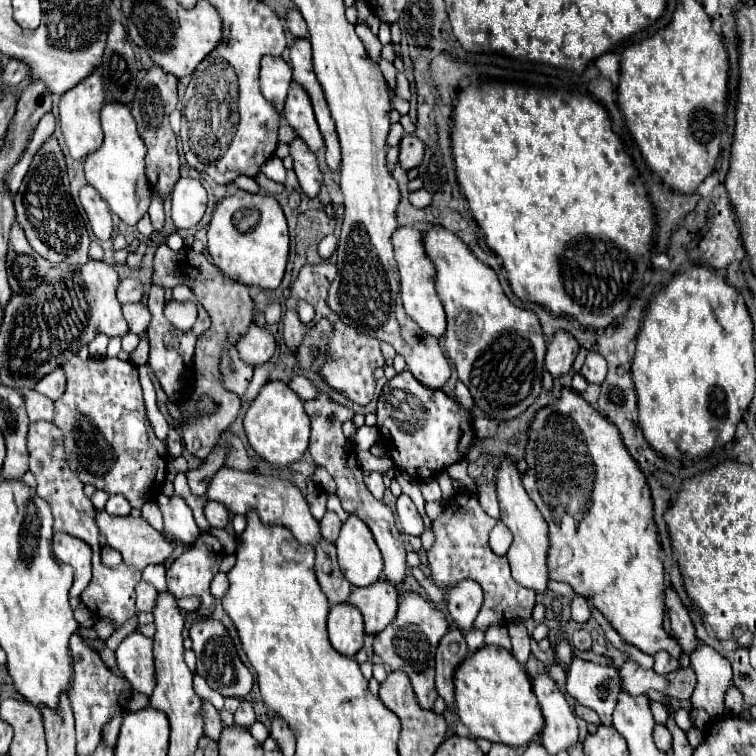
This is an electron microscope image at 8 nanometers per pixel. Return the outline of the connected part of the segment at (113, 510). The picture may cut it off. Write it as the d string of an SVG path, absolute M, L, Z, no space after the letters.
M111 495L109 501L107 501L105 511L109 515L121 515L121 517L125 517L125 515L131 513L131 505L127 503L127 499L123 499L123 495Z

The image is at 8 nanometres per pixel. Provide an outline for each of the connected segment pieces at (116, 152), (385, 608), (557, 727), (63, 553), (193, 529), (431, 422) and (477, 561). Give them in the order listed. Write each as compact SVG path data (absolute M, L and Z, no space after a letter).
M107 103L101 111L101 123L105 141L99 151L91 153L85 159L85 179L99 191L99 195L109 203L111 211L121 221L125 221L127 225L137 225L137 221L147 213L152 196L152 188L147 183L145 172L147 147L137 135L131 111L121 103Z
M383 579L373 583L373 587L355 587L349 595L349 603L361 611L367 633L383 631L395 619L399 605L395 589Z
M539 671L533 679L533 691L539 699L545 729L541 735L541 743L549 755L557 755L559 751L569 749L577 743L577 721L565 699L565 695L557 689L555 681L547 671Z
M67 533L53 535L53 553L59 561L73 567L73 585L69 597L79 597L91 581L91 547Z
M173 493L171 497L161 497L157 499L163 517L165 517L165 533L177 541L177 543L193 543L201 529L197 527L193 513L185 499L179 493Z
M409 371L395 375L381 391L377 401L377 427L387 447L387 455L393 459L399 471L411 475L411 479L433 477L435 473L447 469L449 465L463 459L463 455L473 445L471 417L465 409L461 409L453 399L449 399L443 391L427 391Z
M457 491L455 497L445 503L443 513L433 521L435 543L427 551L433 581L441 583L443 587L451 587L451 583L459 583L461 579L475 579L483 587L485 593L483 607L474 622L474 627L481 631L485 631L489 623L509 623L529 619L537 597L533 589L515 583L509 571L507 557L499 557L491 551L487 539L495 523L497 519L489 517L483 511L475 493Z

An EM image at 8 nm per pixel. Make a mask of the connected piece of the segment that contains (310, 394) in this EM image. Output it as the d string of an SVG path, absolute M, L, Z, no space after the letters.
M293 377L289 385L291 385L291 389L293 389L303 401L311 401L311 399L317 397L317 389L315 389L305 377Z

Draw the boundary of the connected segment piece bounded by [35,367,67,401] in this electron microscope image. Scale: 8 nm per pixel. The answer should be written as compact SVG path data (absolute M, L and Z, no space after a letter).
M59 367L59 369L55 369L55 371L51 371L49 375L45 375L37 385L35 385L35 391L39 391L39 393L43 393L43 395L47 395L49 399L59 399L63 393L65 393L65 373L63 373L63 369Z

